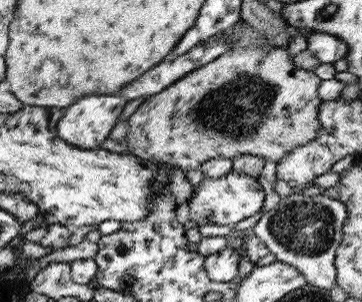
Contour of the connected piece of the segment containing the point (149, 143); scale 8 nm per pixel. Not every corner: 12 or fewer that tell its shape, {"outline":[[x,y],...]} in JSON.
{"outline":[[230,49],[145,99],[128,151],[183,171],[317,140],[314,70]]}

